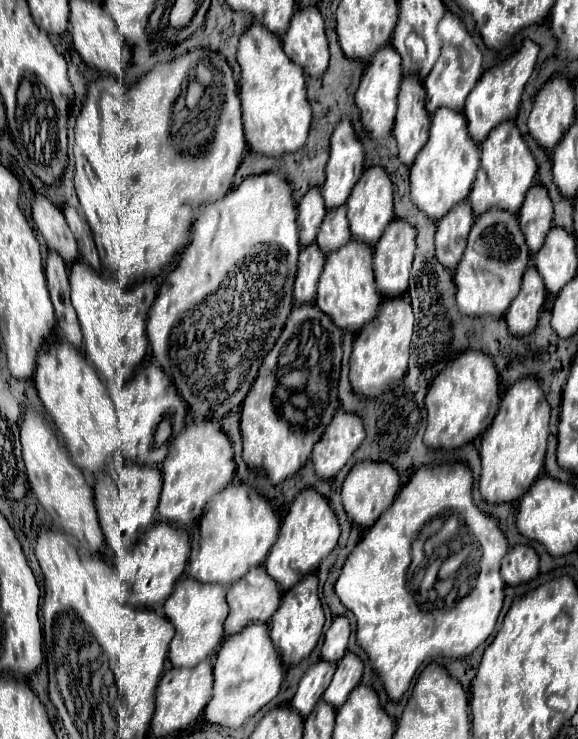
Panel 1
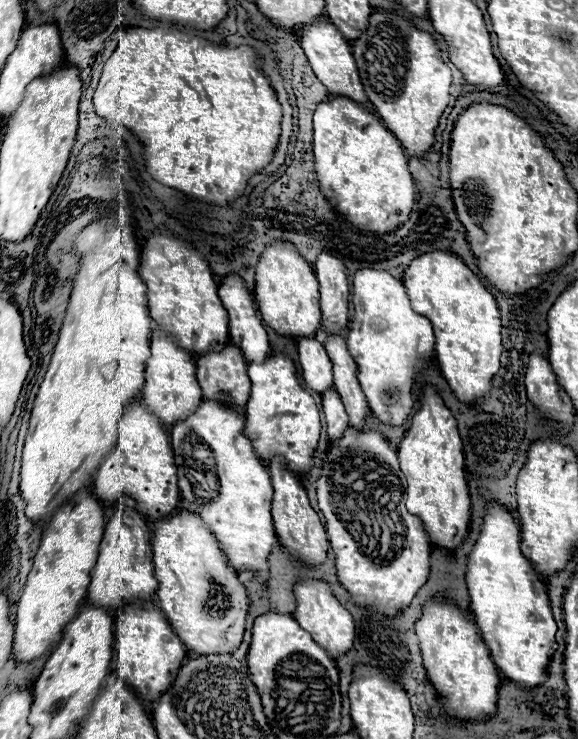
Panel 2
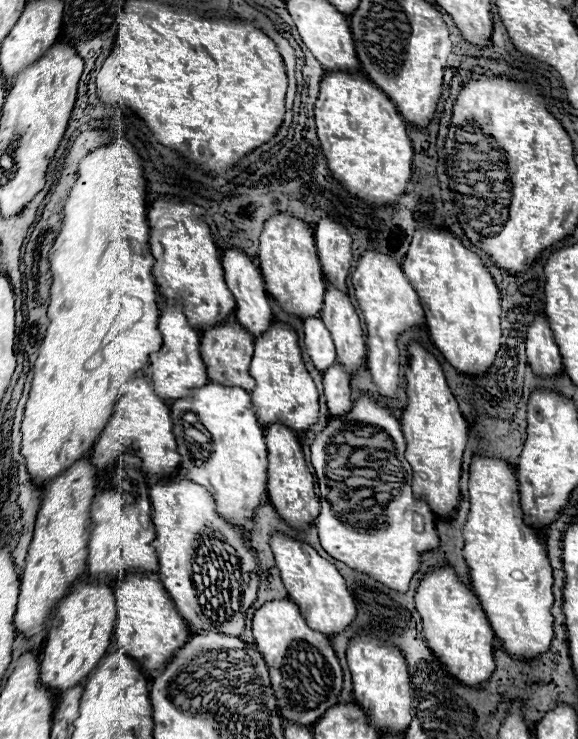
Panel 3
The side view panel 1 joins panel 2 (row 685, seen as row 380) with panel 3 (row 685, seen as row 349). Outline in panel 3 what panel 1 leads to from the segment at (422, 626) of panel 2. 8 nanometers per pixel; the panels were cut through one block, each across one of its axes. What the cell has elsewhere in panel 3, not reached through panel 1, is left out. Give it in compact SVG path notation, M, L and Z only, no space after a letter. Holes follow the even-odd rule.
M452 566L436 568L426 574L416 590L416 610L422 616L424 638L428 648L440 658L452 676L462 684L474 686L492 676L494 664L494 630L480 606L478 596L458 580Z

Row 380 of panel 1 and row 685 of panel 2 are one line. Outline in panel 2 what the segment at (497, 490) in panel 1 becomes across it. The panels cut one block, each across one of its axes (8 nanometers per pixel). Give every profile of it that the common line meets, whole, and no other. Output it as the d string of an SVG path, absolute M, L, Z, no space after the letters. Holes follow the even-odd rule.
M496 502L486 506L480 538L468 556L466 584L476 626L500 672L520 688L542 684L556 650L556 622L548 604L546 584L520 552L520 528L512 514Z

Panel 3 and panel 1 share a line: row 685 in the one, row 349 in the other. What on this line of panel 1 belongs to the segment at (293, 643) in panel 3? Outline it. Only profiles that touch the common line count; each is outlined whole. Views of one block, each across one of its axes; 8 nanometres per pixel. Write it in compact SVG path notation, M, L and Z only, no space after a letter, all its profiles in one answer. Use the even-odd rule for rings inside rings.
M316 304L294 306L286 326L276 340L272 352L264 358L258 376L242 404L242 438L244 438L244 460L250 468L262 468L270 476L272 484L296 474L310 458L312 446L320 440L322 432L330 424L332 416L340 408L338 402L338 378L342 358L342 330L324 314Z

